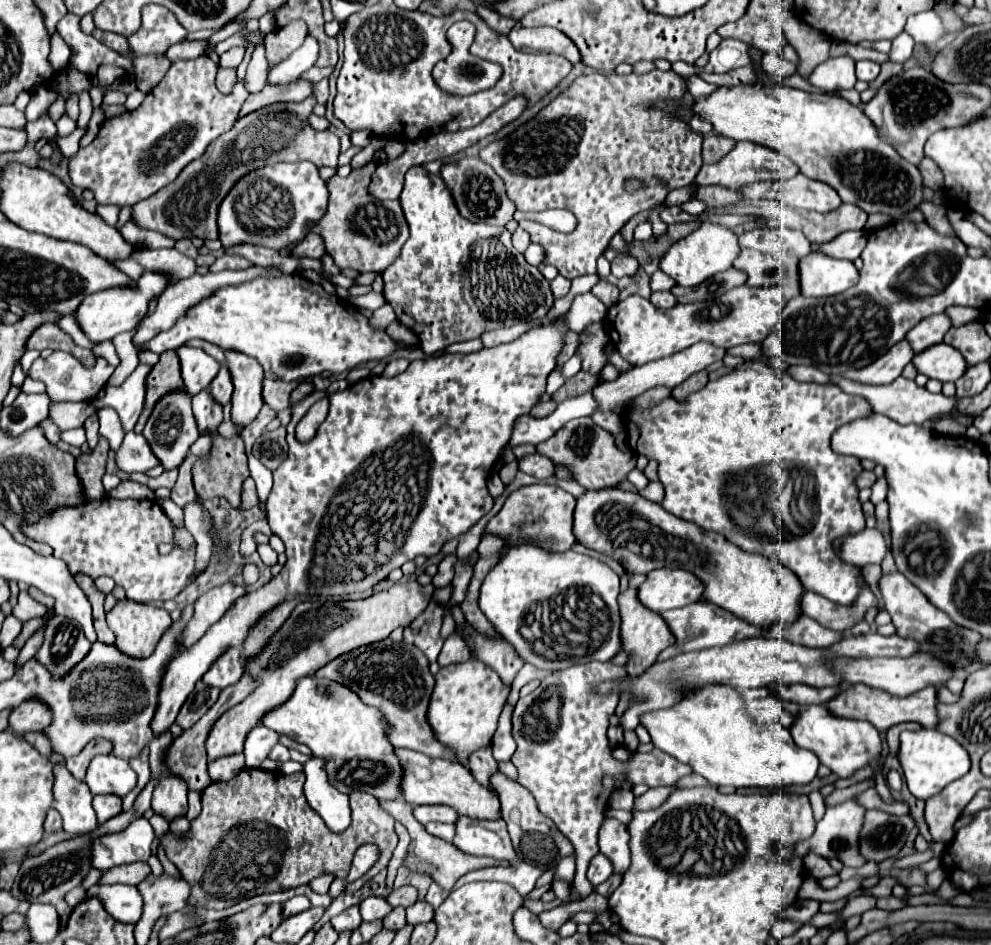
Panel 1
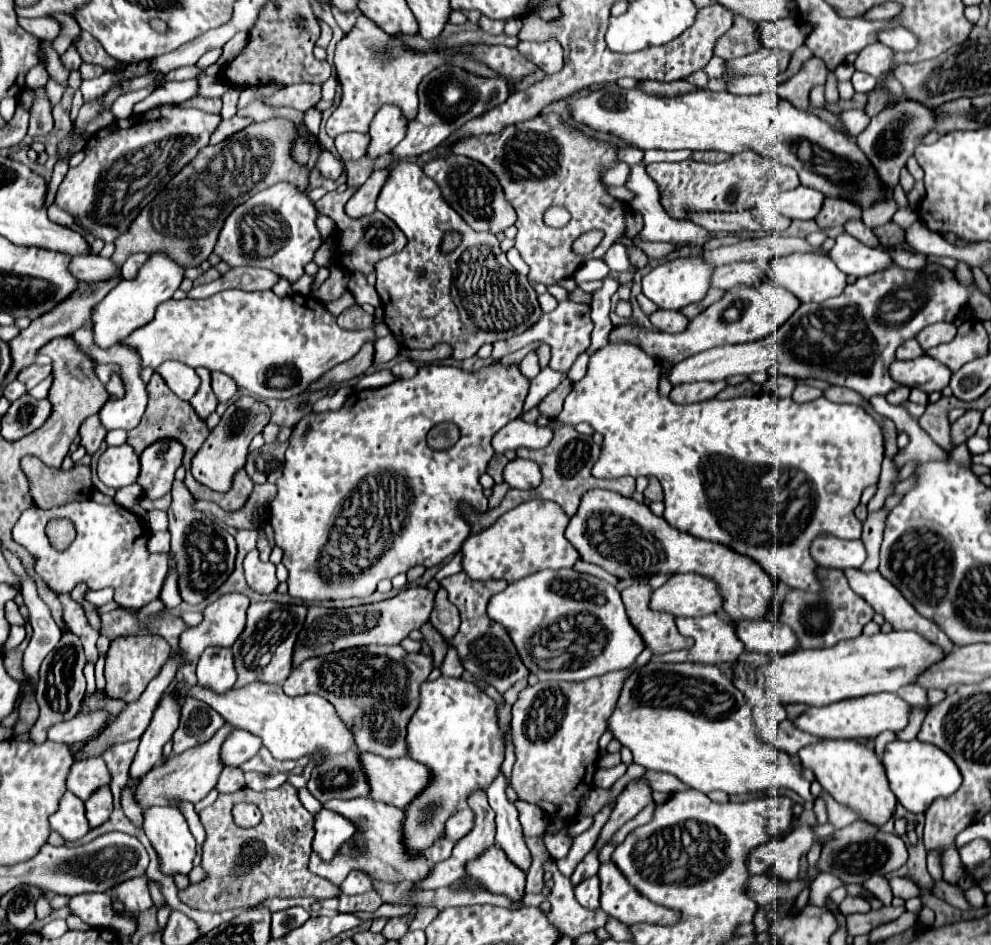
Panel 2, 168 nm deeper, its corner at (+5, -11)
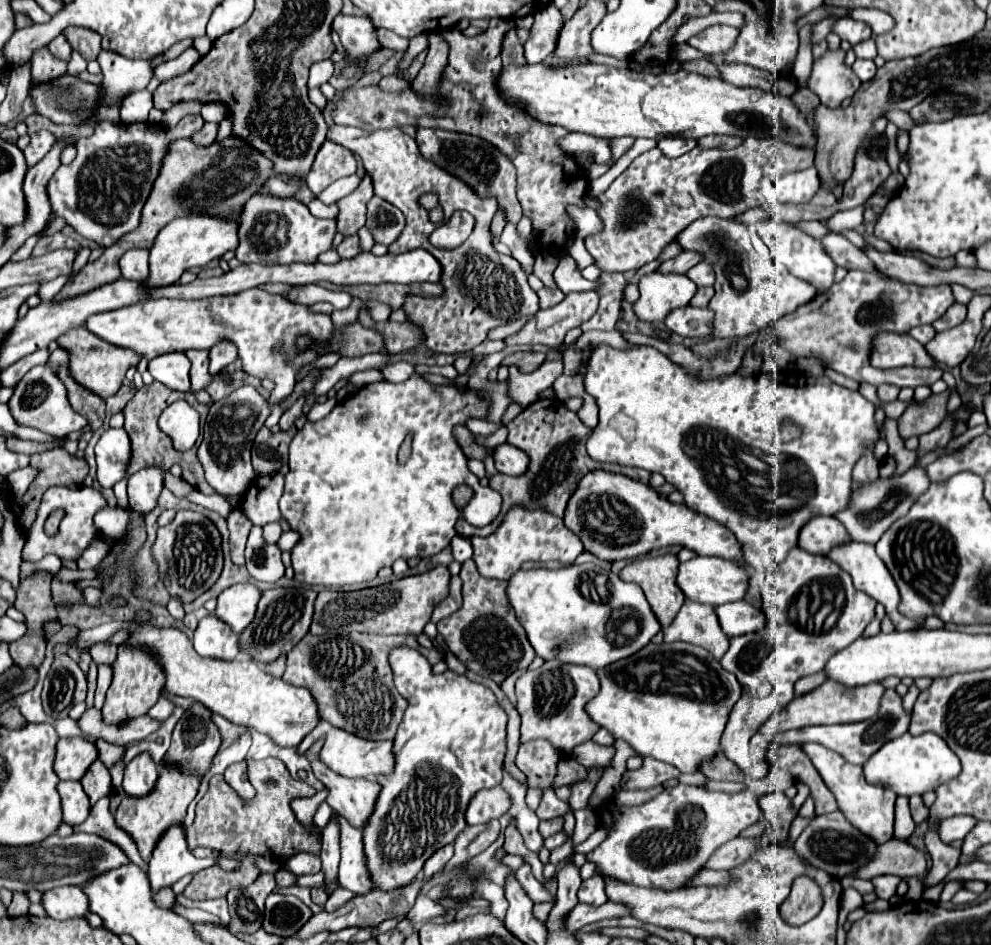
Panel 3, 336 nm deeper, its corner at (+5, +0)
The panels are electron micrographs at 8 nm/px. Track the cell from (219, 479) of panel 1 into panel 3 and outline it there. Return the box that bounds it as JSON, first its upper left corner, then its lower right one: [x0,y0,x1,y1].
[123,382,215,494]

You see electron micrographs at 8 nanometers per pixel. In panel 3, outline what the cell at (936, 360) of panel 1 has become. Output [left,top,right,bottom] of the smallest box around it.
[869,332,935,370]

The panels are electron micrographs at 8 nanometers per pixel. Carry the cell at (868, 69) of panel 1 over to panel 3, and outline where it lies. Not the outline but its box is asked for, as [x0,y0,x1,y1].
[853,58,875,82]

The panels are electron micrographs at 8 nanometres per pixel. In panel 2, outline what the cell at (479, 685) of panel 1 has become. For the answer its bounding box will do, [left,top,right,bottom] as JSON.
[405,675,503,853]

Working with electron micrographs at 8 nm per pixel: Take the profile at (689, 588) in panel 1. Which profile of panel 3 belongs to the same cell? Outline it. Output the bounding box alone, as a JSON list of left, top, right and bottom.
[677,556,751,606]

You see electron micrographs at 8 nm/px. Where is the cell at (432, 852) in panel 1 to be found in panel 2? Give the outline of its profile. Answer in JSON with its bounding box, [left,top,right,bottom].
[309,797,431,885]

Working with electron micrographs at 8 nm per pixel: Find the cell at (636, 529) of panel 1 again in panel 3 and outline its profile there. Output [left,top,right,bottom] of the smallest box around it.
[563,470,743,564]

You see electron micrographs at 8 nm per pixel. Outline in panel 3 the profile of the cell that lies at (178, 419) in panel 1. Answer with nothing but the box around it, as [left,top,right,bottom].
[127,466,163,516]

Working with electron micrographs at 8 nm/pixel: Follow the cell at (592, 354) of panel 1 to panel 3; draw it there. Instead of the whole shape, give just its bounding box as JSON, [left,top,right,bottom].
[505,292,599,352]

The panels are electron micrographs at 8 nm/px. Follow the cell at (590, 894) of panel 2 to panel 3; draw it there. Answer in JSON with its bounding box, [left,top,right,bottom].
[579,876,607,906]

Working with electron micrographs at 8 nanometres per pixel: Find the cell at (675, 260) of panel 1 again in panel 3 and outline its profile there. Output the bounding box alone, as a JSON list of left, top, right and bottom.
[633,274,697,322]

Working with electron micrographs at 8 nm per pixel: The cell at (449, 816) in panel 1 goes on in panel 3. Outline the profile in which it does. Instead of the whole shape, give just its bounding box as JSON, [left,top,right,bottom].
[467,786,511,824]

